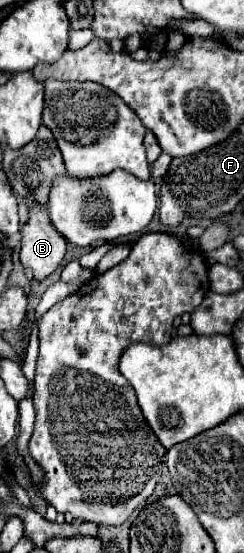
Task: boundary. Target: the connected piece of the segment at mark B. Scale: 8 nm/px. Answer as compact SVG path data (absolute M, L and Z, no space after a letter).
M33 204L27 224L21 226L21 264L41 282L63 262L65 252L67 240L51 224L47 208Z

